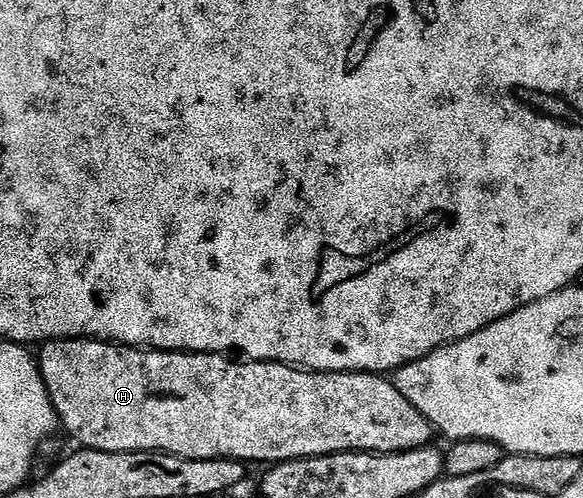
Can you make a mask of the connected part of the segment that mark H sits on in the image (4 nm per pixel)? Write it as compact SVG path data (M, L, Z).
M79 338L76 340L47 340L36 356L44 384L58 411L63 429L67 428L82 448L97 452L167 452L185 460L241 460L273 466L283 460L308 460L312 456L334 456L337 452L407 452L425 448L436 436L436 429L396 390L393 379L372 372L311 372L295 368L293 364L277 362L245 362L233 364L233 359L216 352L156 352L141 348L128 348L105 340Z

